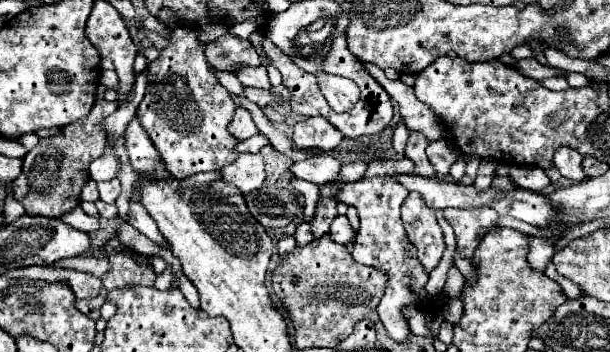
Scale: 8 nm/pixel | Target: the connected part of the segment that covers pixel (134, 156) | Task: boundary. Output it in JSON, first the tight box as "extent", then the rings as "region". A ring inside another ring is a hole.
{"extent":[126,117,166,179],"region":[[[136,117],[126,127],[126,149],[130,155],[130,163],[136,173],[144,173],[146,177],[162,179],[166,171],[166,165],[158,161],[158,151],[148,139],[146,131],[140,123],[136,123]]]}

